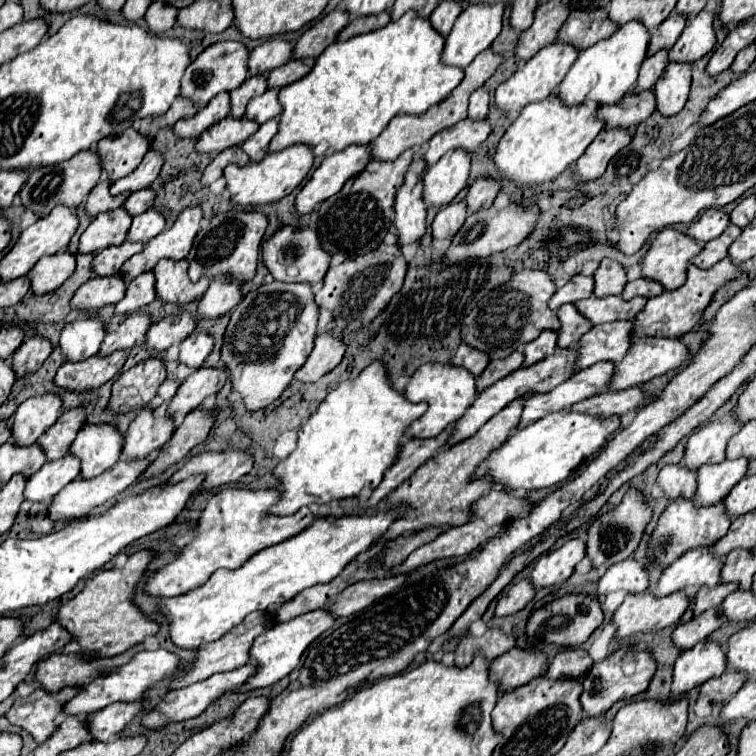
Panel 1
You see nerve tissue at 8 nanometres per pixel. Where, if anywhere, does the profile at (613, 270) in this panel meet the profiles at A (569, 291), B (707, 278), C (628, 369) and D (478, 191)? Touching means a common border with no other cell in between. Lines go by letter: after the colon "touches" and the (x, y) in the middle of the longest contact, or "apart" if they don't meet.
A: touches (593, 284)
B: apart
C: apart
D: apart

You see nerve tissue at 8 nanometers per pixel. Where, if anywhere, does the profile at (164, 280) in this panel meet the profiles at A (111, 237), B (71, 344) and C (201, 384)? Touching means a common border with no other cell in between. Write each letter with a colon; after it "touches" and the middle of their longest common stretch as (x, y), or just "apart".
A: apart
B: apart
C: apart

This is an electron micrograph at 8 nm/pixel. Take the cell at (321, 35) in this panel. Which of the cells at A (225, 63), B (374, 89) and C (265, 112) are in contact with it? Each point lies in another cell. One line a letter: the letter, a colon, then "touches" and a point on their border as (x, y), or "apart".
A: apart
B: touches (324, 49)
C: apart

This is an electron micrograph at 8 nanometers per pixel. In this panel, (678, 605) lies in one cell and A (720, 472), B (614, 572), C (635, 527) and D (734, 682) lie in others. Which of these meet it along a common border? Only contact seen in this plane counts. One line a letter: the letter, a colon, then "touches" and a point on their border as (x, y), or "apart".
A: apart
B: touches (638, 593)
C: apart
D: apart

